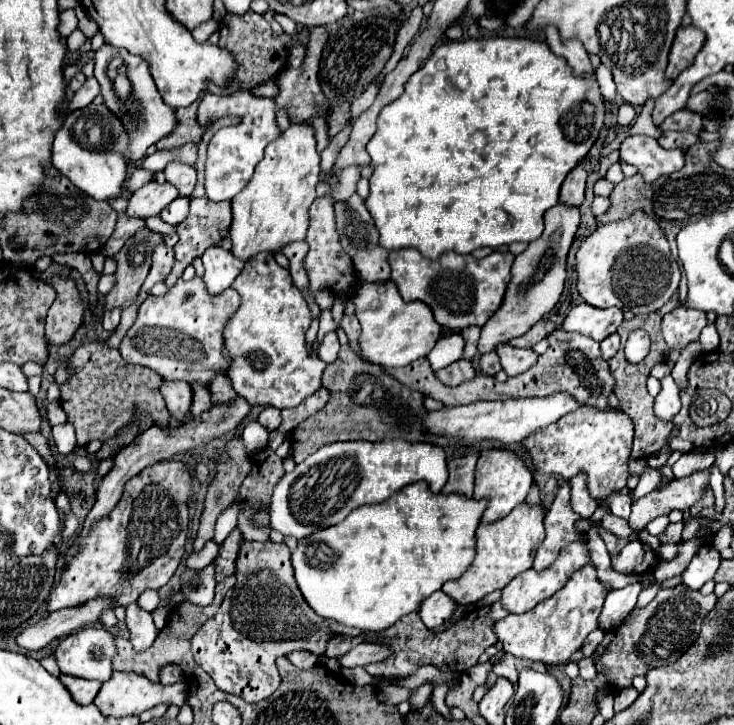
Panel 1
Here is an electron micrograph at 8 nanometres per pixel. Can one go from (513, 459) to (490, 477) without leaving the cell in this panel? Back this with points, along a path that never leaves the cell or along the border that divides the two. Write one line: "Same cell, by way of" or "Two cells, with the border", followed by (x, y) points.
Same cell, by way of (504, 471)

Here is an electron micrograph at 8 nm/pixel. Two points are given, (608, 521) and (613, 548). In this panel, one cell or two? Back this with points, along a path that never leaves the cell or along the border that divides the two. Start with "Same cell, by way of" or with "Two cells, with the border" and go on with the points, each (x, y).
Two cells, with the border (602, 530), (610, 531), (613, 535), (616, 535), (621, 539), (631, 539), (631, 537), (634, 537), (636, 532)

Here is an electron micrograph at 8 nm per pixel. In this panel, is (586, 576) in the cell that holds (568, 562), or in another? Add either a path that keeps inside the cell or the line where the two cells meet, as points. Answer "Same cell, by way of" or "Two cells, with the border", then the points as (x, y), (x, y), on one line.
Two cells, with the border (549, 598), (558, 590), (561, 590), (561, 587), (565, 586), (565, 583), (573, 576), (577, 569), (581, 569), (581, 567), (586, 566), (590, 562)

